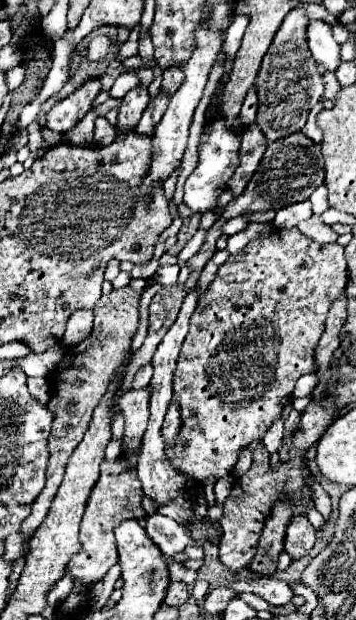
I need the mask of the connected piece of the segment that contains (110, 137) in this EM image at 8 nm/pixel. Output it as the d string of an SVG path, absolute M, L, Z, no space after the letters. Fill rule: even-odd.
M99 117L95 123L95 137L93 137L93 145L95 147L107 147L115 141L115 127L105 119Z

